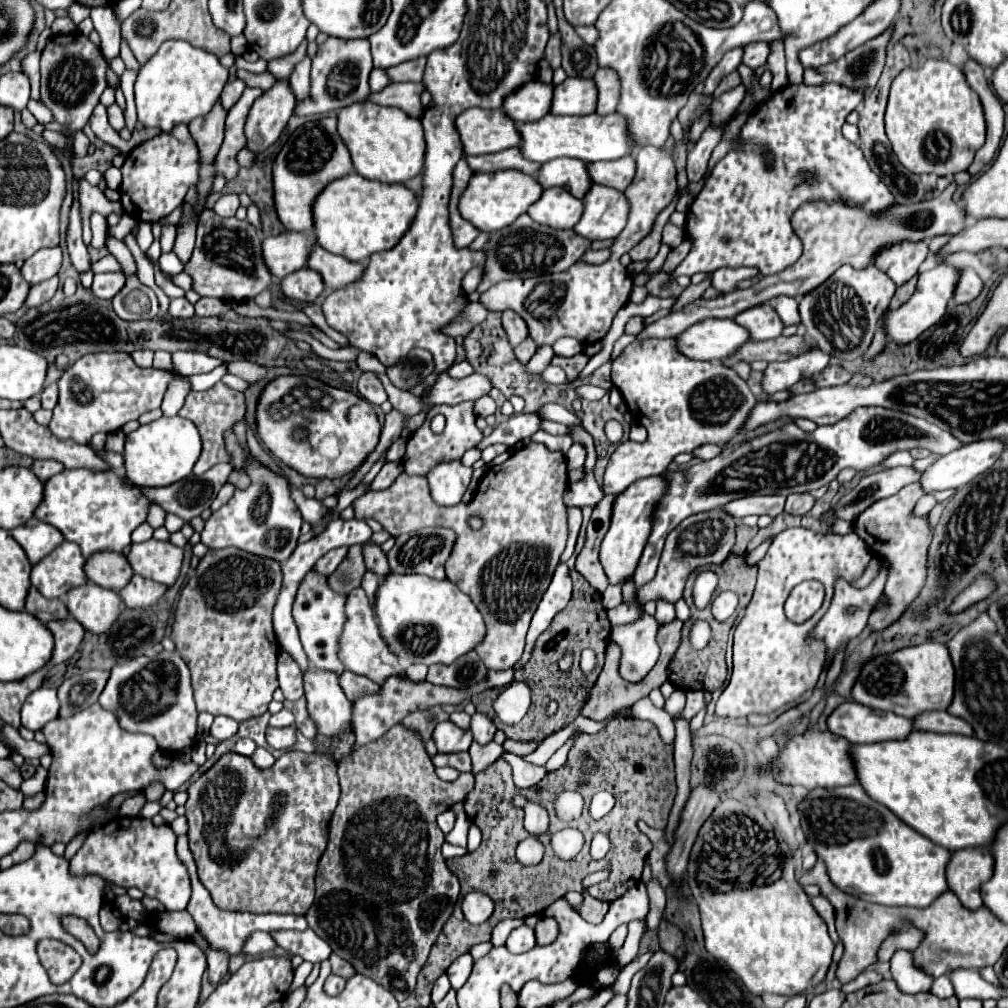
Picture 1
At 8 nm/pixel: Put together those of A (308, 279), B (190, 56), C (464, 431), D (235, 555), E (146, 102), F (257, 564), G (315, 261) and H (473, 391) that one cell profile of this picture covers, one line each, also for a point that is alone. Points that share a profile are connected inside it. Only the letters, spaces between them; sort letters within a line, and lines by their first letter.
A
B E
C
D F
G
H

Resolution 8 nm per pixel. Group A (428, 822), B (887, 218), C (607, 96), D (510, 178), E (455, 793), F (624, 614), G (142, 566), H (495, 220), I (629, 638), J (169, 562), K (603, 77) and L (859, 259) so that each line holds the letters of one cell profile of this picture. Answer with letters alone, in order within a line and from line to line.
A E
B L
C K
D H
F
G J
I

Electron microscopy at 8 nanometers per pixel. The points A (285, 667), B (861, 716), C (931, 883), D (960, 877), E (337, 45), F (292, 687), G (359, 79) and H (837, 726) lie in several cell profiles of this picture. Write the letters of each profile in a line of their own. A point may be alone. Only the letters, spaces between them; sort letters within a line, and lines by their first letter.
A F
B H
C
D
E G

